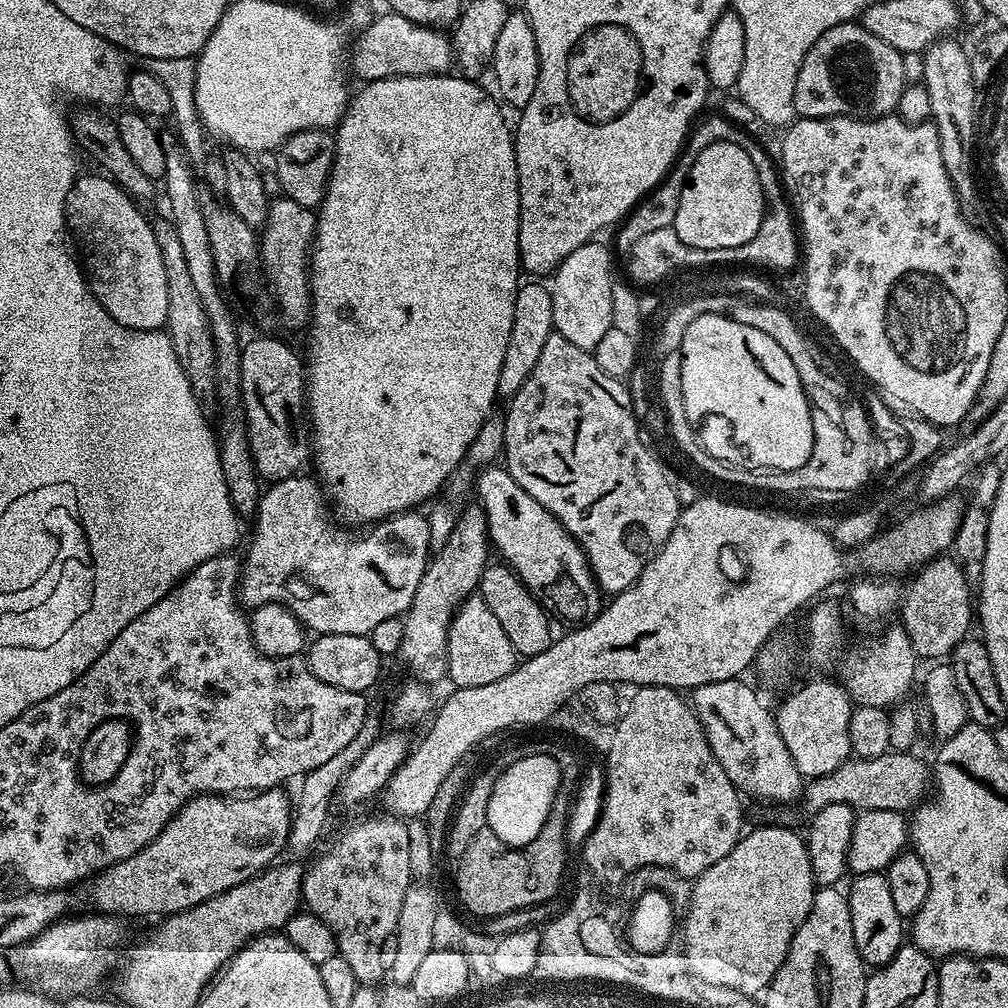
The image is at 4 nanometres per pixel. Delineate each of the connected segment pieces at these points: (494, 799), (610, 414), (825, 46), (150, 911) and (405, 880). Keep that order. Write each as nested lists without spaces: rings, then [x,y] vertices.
[[[552,756],[522,758],[494,783],[488,803],[488,829],[510,848],[525,848],[544,829],[552,809],[555,794],[560,788],[560,761]]]
[[[554,330],[550,334],[550,338],[546,338],[545,344],[542,345],[542,355],[538,357],[538,363],[535,364],[534,370],[530,370],[530,378],[526,378],[526,382],[522,382],[520,389],[510,397],[507,404],[508,412],[503,413],[503,467],[507,468],[509,474],[514,478],[514,482],[518,482],[518,486],[522,486],[522,490],[526,490],[526,494],[530,494],[530,498],[534,498],[534,502],[538,502],[548,510],[556,521],[584,547],[584,552],[588,556],[588,564],[596,576],[601,593],[615,594],[631,588],[642,574],[644,567],[652,561],[658,549],[666,542],[666,538],[670,538],[682,507],[678,498],[675,497],[674,490],[666,482],[665,465],[660,465],[659,458],[651,452],[653,449],[646,443],[645,437],[640,437],[642,428],[637,423],[635,411],[632,408],[632,396],[625,381],[606,374],[606,370],[602,370],[602,366],[598,366],[595,355],[589,349],[574,346],[574,342],[562,338],[562,334]]]
[[[851,22],[834,26],[830,30],[826,30],[826,34],[822,34],[822,38],[818,38],[818,42],[814,42],[814,46],[810,46],[810,50],[806,54],[806,58],[802,62],[802,66],[798,70],[798,82],[794,82],[794,110],[797,117],[800,118],[826,118],[827,116],[854,116],[865,120],[877,120],[879,116],[893,115],[899,109],[900,99],[904,93],[906,81],[903,76],[903,58],[901,52],[894,50],[894,46],[886,46],[886,42],[882,42],[882,38],[874,38],[874,34],[870,34],[870,30],[864,28],[863,23]]]
[[[278,787],[266,788],[264,791],[255,794],[205,794],[192,797],[191,800],[185,802],[184,805],[172,815],[170,822],[166,822],[164,829],[162,829],[145,848],[138,850],[138,854],[134,854],[130,858],[126,858],[114,866],[105,868],[103,872],[98,872],[95,876],[91,877],[87,887],[89,886],[88,900],[96,907],[93,909],[95,909],[97,913],[107,914],[117,918],[125,918],[124,916],[156,916],[155,918],[163,918],[172,916],[176,912],[181,912],[187,908],[198,906],[202,902],[214,898],[218,894],[222,894],[226,890],[230,890],[234,886],[246,882],[251,876],[260,875],[265,868],[269,867],[269,865],[277,859],[275,856],[278,855],[280,851],[285,851],[288,842],[288,832],[292,829],[294,804],[290,796],[287,796],[284,791],[285,789],[283,787]]]
[[[383,814],[384,816],[372,816],[369,820],[360,820],[357,824],[352,824],[340,837],[336,840],[336,845],[329,852],[324,852],[312,865],[307,865],[304,874],[304,891],[302,893],[303,903],[306,905],[307,911],[313,912],[318,918],[322,918],[322,922],[326,922],[326,926],[330,926],[330,930],[336,939],[336,951],[342,958],[346,958],[346,962],[350,962],[350,967],[354,970],[354,978],[358,978],[361,984],[379,985],[379,980],[386,976],[386,971],[381,965],[381,947],[382,942],[386,938],[394,935],[396,923],[398,922],[398,914],[402,914],[402,902],[406,898],[406,890],[412,887],[414,877],[412,875],[412,867],[410,866],[410,834],[408,833],[407,823],[403,819],[397,818],[391,814]]]

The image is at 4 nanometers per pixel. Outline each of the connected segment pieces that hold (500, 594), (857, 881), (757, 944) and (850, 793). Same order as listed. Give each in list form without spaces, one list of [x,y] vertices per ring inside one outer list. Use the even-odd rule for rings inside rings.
[[[489,563],[480,578],[478,595],[484,599],[486,606],[490,606],[494,618],[498,618],[506,638],[510,638],[510,646],[516,651],[517,657],[527,658],[534,654],[542,654],[542,650],[551,646],[554,633],[548,625],[549,613],[507,564]]]
[[[871,872],[865,876],[855,877],[851,881],[852,889],[847,889],[846,895],[850,906],[850,926],[854,930],[854,946],[858,946],[858,954],[864,959],[865,965],[873,969],[880,968],[906,944],[906,920],[894,906],[894,898],[890,894],[890,882],[884,872]]]
[[[756,828],[745,831],[739,842],[726,854],[726,858],[718,858],[710,870],[706,870],[702,875],[695,877],[694,883],[690,888],[690,895],[687,897],[686,904],[689,904],[688,917],[684,920],[684,947],[682,953],[688,960],[689,970],[699,979],[705,982],[712,982],[717,986],[726,986],[733,990],[738,990],[744,995],[755,997],[767,989],[768,984],[774,978],[774,974],[782,966],[786,954],[792,945],[794,934],[802,926],[802,922],[810,914],[810,906],[814,902],[814,894],[818,885],[812,867],[810,866],[810,854],[805,837],[800,836],[792,828]]]
[[[889,750],[878,758],[849,758],[838,770],[834,770],[825,776],[817,776],[809,779],[806,784],[806,796],[808,792],[809,813],[815,814],[826,806],[835,804],[849,804],[854,810],[894,810],[895,812],[911,813],[925,799],[926,791],[930,788],[930,768],[926,763],[916,757],[912,752],[893,752]]]

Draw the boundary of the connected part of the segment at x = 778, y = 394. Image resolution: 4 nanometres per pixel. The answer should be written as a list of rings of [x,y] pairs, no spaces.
[[[706,314],[694,318],[694,322],[690,322],[690,326],[686,326],[679,344],[682,360],[682,398],[688,420],[694,425],[704,448],[712,448],[712,452],[716,452],[716,456],[725,456],[727,460],[740,460],[740,464],[777,464],[785,472],[792,470],[792,464],[800,464],[800,460],[804,460],[804,456],[811,456],[811,448],[814,446],[814,430],[808,409],[808,399],[804,393],[798,370],[794,370],[794,362],[790,362],[790,358],[786,358],[786,350],[782,350],[782,346],[778,346],[778,342],[774,342],[774,338],[762,334],[762,330],[754,330],[754,326],[742,326],[742,322],[734,322],[729,316]]]

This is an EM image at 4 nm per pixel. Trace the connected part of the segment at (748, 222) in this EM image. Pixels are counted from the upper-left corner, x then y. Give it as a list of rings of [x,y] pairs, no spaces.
[[[719,140],[702,150],[698,158],[686,169],[686,179],[682,198],[678,202],[678,214],[674,225],[678,238],[686,242],[686,246],[694,246],[698,250],[726,250],[734,246],[742,246],[758,234],[764,225],[766,201],[764,187],[760,184],[758,170],[754,170],[754,162],[750,162],[750,154],[742,150],[734,142]]]

